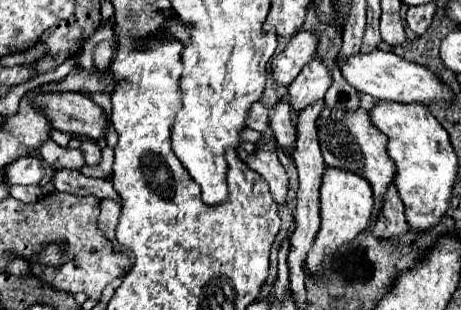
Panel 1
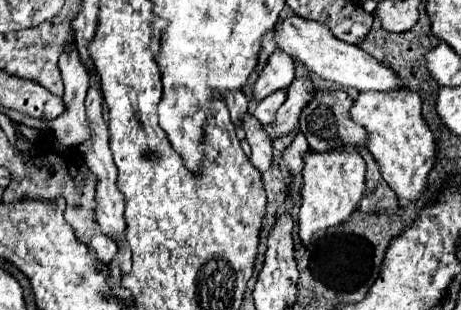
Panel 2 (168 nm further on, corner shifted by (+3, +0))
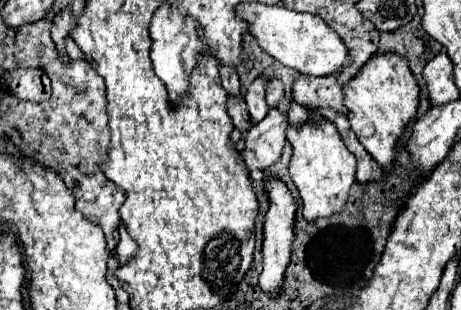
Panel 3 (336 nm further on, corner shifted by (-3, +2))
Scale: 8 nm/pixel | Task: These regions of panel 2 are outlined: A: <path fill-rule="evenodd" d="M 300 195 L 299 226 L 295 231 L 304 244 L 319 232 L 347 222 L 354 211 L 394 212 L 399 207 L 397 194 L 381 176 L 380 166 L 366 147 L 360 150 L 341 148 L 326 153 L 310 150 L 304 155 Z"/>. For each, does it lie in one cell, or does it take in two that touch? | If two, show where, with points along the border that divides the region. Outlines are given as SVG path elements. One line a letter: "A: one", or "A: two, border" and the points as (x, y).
A: two, border (358, 150), (365, 163), (366, 188), (360, 198), (359, 209)

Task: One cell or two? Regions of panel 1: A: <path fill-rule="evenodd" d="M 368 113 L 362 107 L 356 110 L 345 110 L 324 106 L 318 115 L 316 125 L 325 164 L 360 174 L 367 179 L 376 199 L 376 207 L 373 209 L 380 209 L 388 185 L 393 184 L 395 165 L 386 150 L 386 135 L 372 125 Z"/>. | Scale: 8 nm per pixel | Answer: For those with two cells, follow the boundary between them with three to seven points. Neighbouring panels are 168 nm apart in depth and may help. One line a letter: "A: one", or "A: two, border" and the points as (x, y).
A: one

